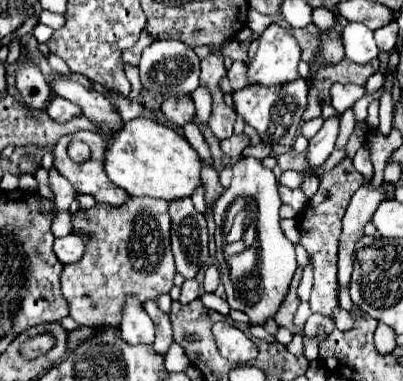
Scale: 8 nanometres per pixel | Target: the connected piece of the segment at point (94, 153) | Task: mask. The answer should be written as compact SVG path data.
M93 133L93 147L91 147L91 159L87 163L73 163L67 155L67 145L71 141L71 135L65 135L57 141L55 145L55 167L59 173L71 181L71 185L77 189L77 193L89 193L95 197L99 203L107 203L113 207L123 205L129 195L121 189L115 187L109 179L107 173L103 171L103 155L107 151L107 141L99 135Z

